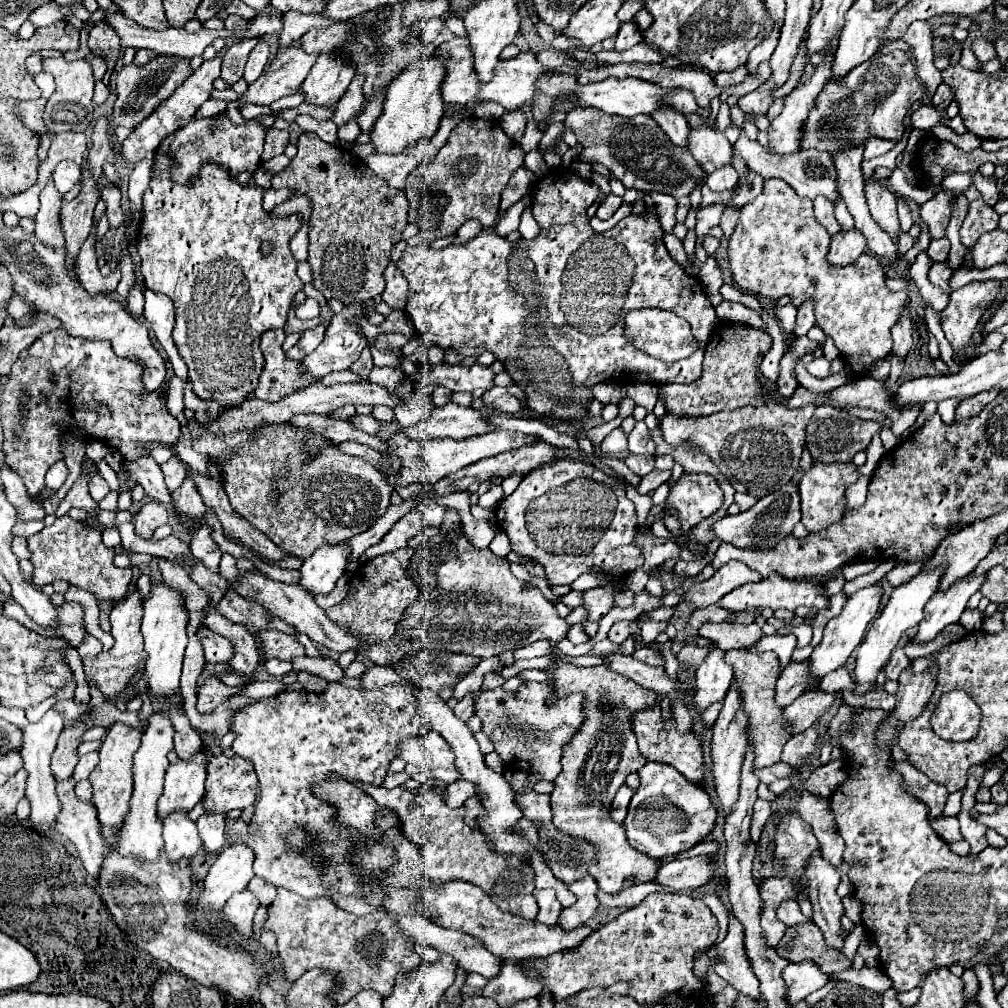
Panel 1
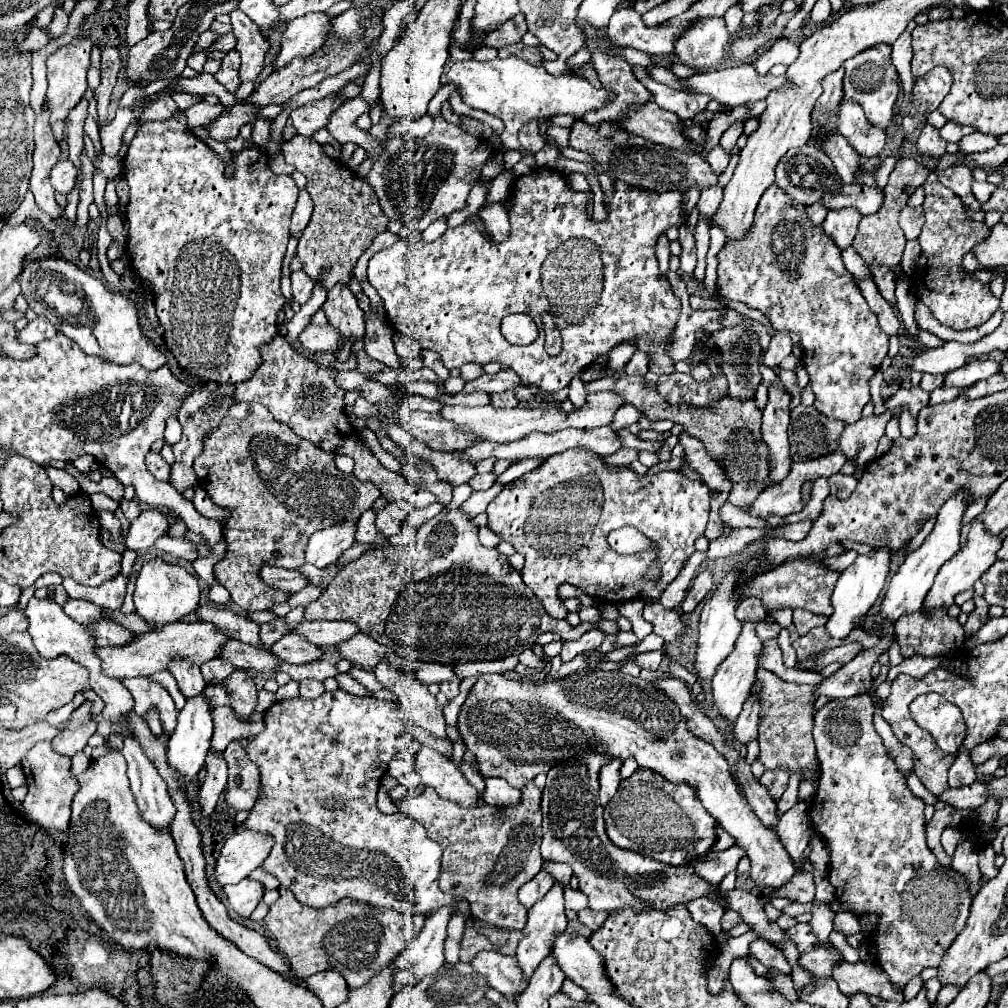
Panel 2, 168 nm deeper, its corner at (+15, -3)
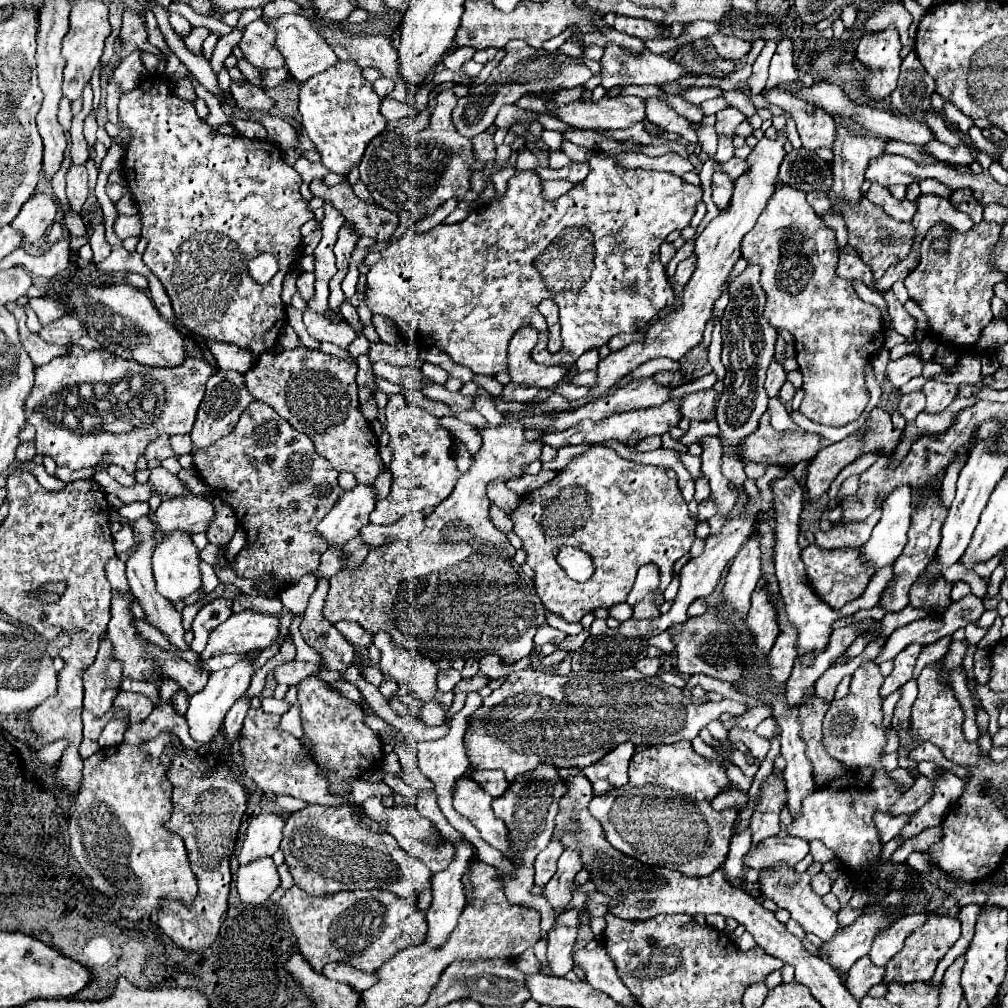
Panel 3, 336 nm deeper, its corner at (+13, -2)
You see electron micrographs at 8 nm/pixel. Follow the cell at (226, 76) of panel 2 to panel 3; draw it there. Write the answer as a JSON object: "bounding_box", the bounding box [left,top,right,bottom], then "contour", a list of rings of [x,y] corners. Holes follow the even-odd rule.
{"bounding_box":[230,82,274,114],"contour":[[[232,82],[230,90],[232,90],[232,96],[234,96],[234,100],[240,108],[258,110],[258,112],[264,112],[264,114],[274,108],[274,100],[264,90],[252,86],[250,82],[246,82],[244,86],[238,86],[236,82]]]}

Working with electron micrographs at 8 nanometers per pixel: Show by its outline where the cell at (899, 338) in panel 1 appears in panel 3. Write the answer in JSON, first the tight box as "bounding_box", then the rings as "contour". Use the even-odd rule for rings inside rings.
{"bounding_box":[838,244,874,286],"contour":[[[848,244],[844,248],[840,248],[840,260],[838,260],[838,274],[840,278],[846,280],[862,280],[864,284],[872,286],[874,278],[870,274],[870,266],[866,266],[862,262],[862,258],[858,256],[858,252],[854,248],[850,248]]]}

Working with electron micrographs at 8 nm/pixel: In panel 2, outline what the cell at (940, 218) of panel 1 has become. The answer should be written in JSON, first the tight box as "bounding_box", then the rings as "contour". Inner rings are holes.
{"bounding_box":[912,183,1000,329],"contour":[[[942,183],[924,185],[924,215],[926,223],[922,227],[922,233],[918,237],[922,247],[922,257],[916,265],[916,271],[912,275],[914,279],[914,291],[918,301],[922,301],[932,315],[950,329],[972,329],[982,325],[992,317],[992,313],[998,309],[1000,299],[992,295],[990,287],[980,283],[974,277],[968,277],[964,269],[960,267],[962,255],[970,253],[972,247],[982,241],[988,235],[988,227],[984,221],[972,221],[956,193],[952,193]]]}

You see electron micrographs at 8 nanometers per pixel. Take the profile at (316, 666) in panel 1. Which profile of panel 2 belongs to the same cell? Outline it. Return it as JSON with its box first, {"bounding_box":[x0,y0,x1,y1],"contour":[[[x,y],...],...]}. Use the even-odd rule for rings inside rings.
{"bounding_box":[334,673,368,695],"contour":[[[338,673],[334,679],[338,681],[338,687],[346,689],[348,693],[354,693],[354,695],[368,695],[368,691],[366,691],[360,683],[356,683],[350,675],[346,675],[346,673]]]}

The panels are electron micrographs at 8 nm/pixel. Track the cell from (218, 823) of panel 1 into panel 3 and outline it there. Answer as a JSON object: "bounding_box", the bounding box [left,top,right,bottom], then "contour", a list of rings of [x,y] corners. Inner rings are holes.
{"bounding_box":[222,696,252,742],"contour":[[[252,696],[240,698],[240,700],[230,708],[230,712],[226,714],[222,730],[224,730],[224,736],[226,736],[228,742],[234,742],[234,740],[236,740],[236,734],[240,732],[242,722],[244,722],[244,716],[246,716],[246,710],[250,708],[250,698],[252,698]]]}

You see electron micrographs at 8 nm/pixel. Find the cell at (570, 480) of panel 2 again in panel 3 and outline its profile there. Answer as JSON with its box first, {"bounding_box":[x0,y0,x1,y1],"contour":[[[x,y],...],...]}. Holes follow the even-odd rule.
{"bounding_box":[512,446,696,622],"contour":[[[592,446],[558,472],[554,480],[524,496],[512,520],[514,532],[524,542],[528,564],[536,572],[538,598],[550,612],[562,614],[566,622],[580,622],[582,616],[596,608],[626,602],[638,568],[650,562],[660,570],[660,586],[634,606],[634,618],[656,618],[660,612],[652,604],[654,596],[666,590],[674,576],[676,560],[688,554],[696,540],[696,522],[688,516],[688,504],[676,484],[676,472],[624,460],[606,446]],[[578,528],[582,528],[582,542],[576,536]],[[564,544],[590,554],[596,574],[588,582],[578,584],[568,578],[556,562],[556,554]]]}

